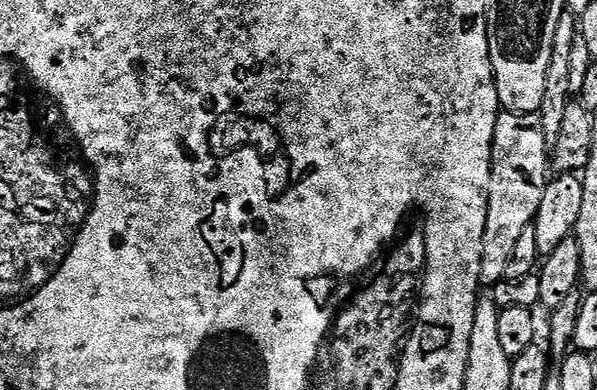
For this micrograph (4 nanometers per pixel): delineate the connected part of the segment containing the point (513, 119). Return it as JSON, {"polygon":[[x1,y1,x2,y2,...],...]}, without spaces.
{"polygon":[[506,108,500,109,499,113,495,115,495,127,491,133,491,195,487,198,488,247,483,256,483,271,481,272,481,283,487,288,492,288,508,277,507,269,509,268,509,256,513,256,513,244,517,244,521,232,525,232,525,228,534,223,535,213,541,204,541,196,545,185,545,173,543,174,543,122,537,115,538,113,535,110,509,110]]}

